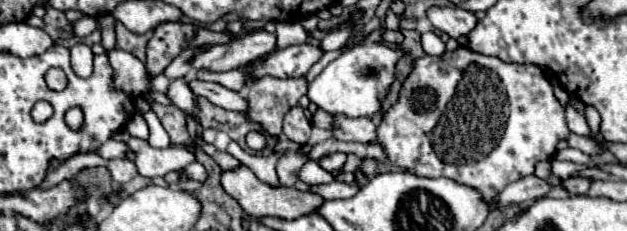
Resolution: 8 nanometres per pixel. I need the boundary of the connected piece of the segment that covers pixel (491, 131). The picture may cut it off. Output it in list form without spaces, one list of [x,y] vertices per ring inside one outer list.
[[[464,46],[454,52],[444,52],[442,56],[416,58],[412,72],[402,82],[400,98],[384,112],[376,128],[376,142],[382,144],[390,164],[402,166],[416,176],[444,176],[470,186],[482,194],[488,206],[498,202],[500,192],[508,184],[534,174],[536,162],[552,160],[556,156],[556,144],[566,140],[566,136],[570,136],[570,130],[566,126],[564,108],[556,100],[552,84],[540,66],[506,64]]]

